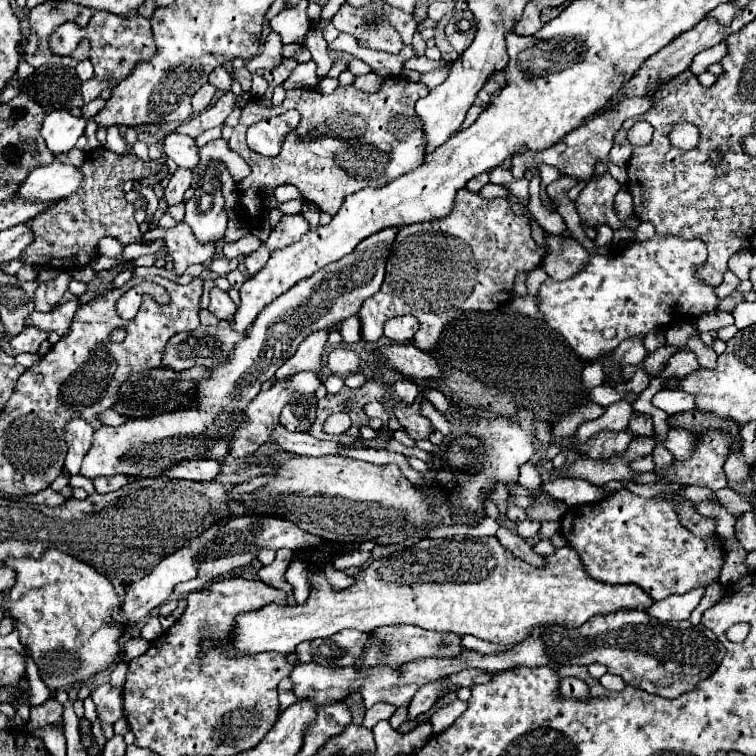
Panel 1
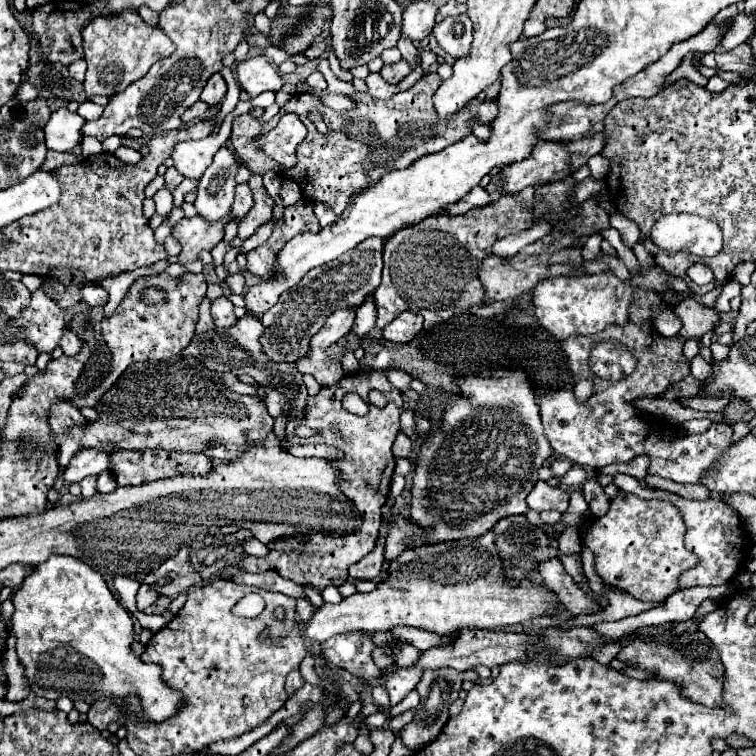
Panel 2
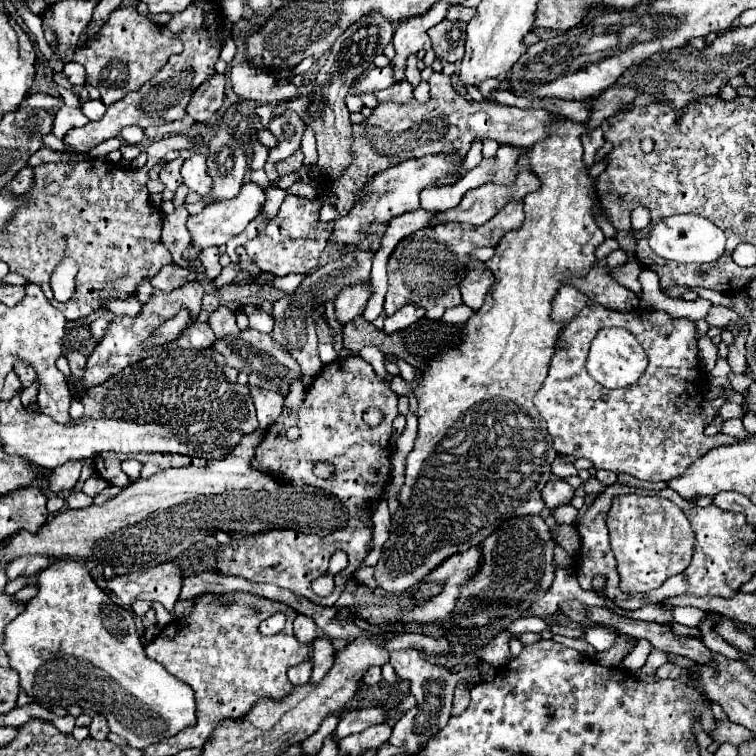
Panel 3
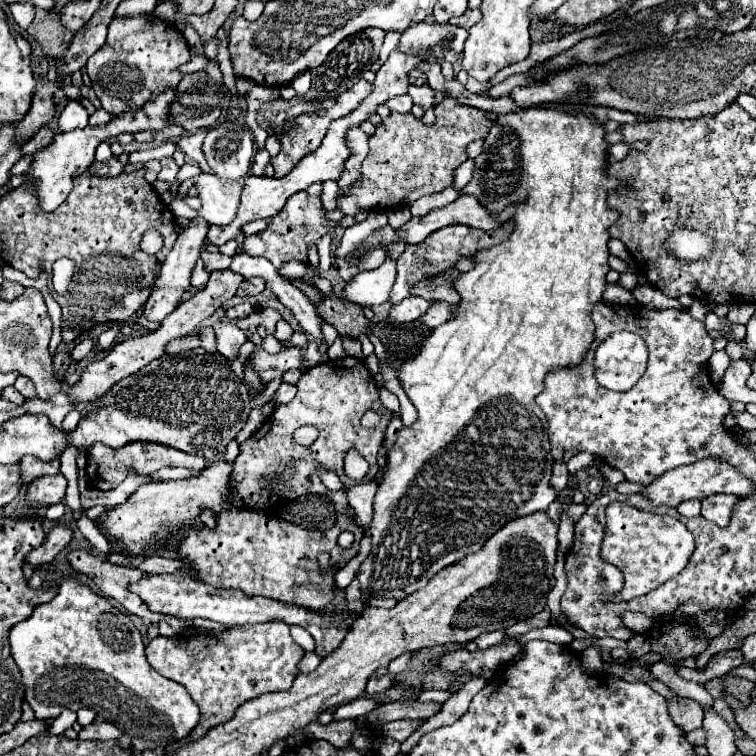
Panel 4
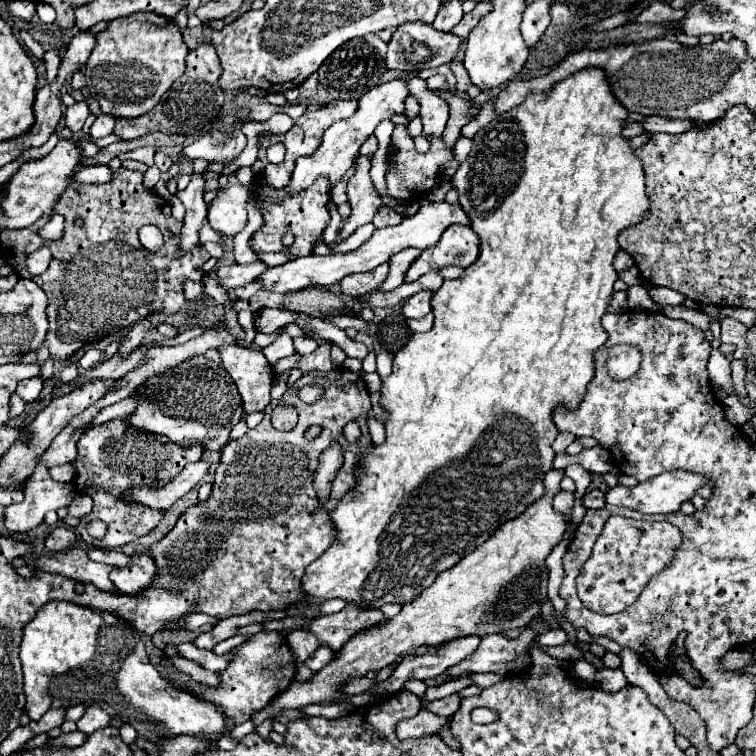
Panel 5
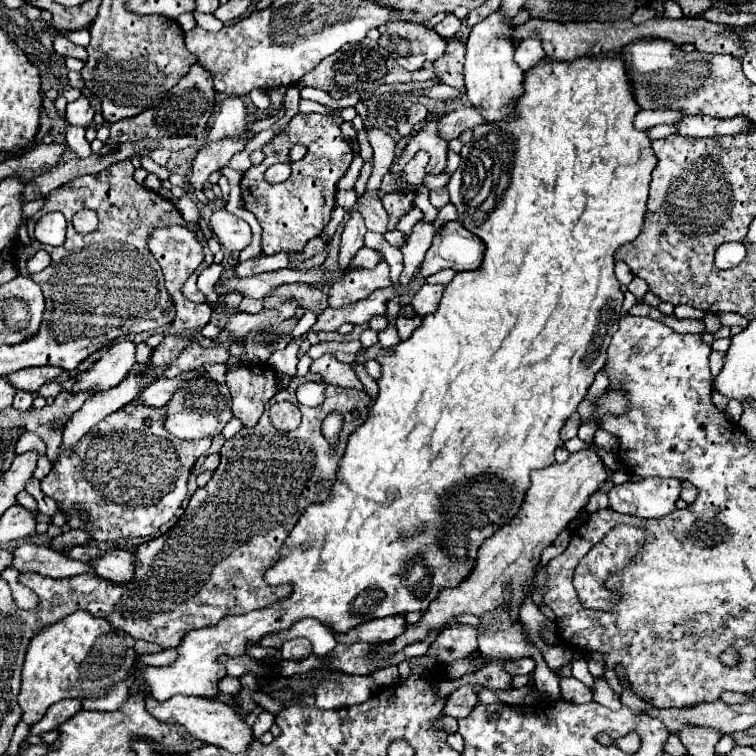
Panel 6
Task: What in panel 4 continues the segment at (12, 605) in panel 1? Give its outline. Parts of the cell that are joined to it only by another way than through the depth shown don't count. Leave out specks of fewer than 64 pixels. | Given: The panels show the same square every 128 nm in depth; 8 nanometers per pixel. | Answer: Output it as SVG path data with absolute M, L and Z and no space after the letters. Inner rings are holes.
M64 578L56 598L34 608L34 614L16 624L10 630L12 658L16 660L22 672L22 684L26 690L26 702L32 706L36 720L54 720L62 710L80 710L90 708L98 716L106 718L118 726L124 734L134 736L136 750L156 750L164 748L170 742L186 738L200 720L200 710L190 698L188 690L174 680L158 674L144 656L144 642L138 628L132 624L128 614L110 612L106 600L94 594L88 586Z

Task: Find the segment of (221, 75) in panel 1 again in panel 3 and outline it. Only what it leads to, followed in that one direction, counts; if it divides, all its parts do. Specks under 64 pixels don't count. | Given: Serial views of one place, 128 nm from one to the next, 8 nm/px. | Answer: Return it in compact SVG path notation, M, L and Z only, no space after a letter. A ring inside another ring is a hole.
M212 76L202 86L198 86L198 90L192 94L186 114L196 122L212 120L224 102L224 82L224 76Z

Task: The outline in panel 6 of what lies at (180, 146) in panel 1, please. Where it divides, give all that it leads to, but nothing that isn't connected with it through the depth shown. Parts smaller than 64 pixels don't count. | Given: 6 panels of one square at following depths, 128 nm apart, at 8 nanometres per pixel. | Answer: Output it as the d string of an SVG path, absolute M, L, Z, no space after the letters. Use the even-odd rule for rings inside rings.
M214 210L210 218L210 228L228 252L242 252L252 238L250 226L226 210Z

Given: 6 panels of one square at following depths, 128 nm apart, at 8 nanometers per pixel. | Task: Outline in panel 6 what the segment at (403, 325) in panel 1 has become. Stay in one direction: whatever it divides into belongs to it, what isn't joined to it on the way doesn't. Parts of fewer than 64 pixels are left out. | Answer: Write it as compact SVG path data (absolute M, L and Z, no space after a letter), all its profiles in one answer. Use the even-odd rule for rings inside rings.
M424 284L416 294L414 294L414 300L412 300L412 306L414 310L420 314L420 316L426 316L426 314L432 314L438 304L440 304L440 298L442 298L442 292L444 292L444 286L436 284Z

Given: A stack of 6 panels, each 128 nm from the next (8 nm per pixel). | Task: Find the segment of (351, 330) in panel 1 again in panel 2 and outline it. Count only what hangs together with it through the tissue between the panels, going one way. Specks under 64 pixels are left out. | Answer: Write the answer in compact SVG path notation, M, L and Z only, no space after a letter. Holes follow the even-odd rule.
M368 296L368 300L364 304L360 304L360 308L356 308L356 322L352 328L352 334L362 338L368 334L368 330L376 324L376 306L372 304L372 296Z

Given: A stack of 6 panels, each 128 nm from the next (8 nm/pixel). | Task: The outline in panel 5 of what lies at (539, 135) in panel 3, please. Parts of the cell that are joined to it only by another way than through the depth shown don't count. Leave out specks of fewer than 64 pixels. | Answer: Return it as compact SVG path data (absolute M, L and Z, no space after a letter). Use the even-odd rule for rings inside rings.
M396 126L394 134L392 134L392 142L396 144L396 152L394 156L390 156L390 166L386 172L386 182L388 182L388 194L396 200L404 200L404 202L414 202L418 200L418 196L426 196L436 184L438 184L438 174L444 168L444 164L448 160L452 160L452 150L446 148L442 138L432 138L430 140L430 148L426 154L418 154L414 148L414 140L408 134L406 126Z

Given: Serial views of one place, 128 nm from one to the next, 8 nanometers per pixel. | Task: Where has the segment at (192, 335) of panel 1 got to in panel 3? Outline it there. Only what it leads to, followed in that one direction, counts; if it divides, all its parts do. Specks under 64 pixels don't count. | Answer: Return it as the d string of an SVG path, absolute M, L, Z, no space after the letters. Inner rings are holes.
M254 328L242 330L238 336L230 336L226 340L216 340L214 348L226 358L228 366L234 366L236 370L248 370L250 374L250 386L258 386L262 390L276 390L276 392L288 392L288 386L294 378L300 376L300 366L290 356L286 348L280 348L268 334L262 334Z

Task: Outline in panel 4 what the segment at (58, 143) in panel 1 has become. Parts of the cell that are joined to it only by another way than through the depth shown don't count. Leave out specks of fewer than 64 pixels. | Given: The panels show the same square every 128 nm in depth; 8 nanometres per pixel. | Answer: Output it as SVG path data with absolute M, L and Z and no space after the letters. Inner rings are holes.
M70 100L66 104L66 108L62 110L62 114L58 118L58 124L60 124L62 132L70 132L70 130L76 130L76 128L86 128L88 126L88 112L80 102Z

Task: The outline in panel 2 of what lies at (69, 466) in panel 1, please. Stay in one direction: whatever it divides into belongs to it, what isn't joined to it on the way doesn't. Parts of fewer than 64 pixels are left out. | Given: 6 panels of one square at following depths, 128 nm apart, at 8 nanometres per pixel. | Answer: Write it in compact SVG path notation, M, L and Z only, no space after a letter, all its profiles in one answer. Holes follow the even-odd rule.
M58 400L52 406L52 412L50 412L48 420L50 420L52 432L60 438L60 452L58 452L56 462L58 462L60 468L66 468L70 458L80 450L80 444L74 438L74 432L84 428L86 418L76 408L72 408L72 404L68 404L64 400Z

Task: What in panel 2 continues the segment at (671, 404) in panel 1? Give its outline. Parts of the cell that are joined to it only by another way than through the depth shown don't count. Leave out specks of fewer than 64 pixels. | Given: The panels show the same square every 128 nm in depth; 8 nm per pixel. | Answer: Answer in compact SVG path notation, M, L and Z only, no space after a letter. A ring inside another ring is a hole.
M698 396L698 398L682 398L680 402L682 402L684 406L690 406L690 408L694 408L694 410L724 412L730 400L724 400L724 398L722 398L722 400L714 400L714 398L702 398L702 396Z

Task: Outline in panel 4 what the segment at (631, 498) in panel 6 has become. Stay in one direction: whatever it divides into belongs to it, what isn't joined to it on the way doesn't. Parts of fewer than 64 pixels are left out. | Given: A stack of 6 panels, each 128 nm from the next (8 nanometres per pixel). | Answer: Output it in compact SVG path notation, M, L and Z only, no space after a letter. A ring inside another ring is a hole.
M706 458L700 460L696 464L688 464L688 466L680 466L674 470L664 472L664 476L656 478L652 484L648 484L640 494L648 500L654 502L654 506L672 506L676 508L680 502L684 500L702 500L710 494L718 494L718 492L726 492L726 494L734 494L734 496L748 496L754 490L752 482L748 478L744 478L740 472L736 472L730 464L720 462L716 458Z

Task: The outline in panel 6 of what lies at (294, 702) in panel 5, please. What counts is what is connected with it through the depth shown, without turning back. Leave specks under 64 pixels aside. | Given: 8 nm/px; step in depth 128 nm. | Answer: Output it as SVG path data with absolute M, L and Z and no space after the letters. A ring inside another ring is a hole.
M594 442L592 448L570 454L570 458L562 464L552 464L544 470L530 472L530 488L520 506L520 512L480 546L472 576L458 588L442 590L440 596L424 612L424 618L418 624L408 624L402 636L398 636L392 642L380 644L382 648L380 654L390 656L392 652L398 652L408 644L426 638L430 630L450 626L454 616L460 614L480 616L488 610L496 610L504 602L510 602L510 616L516 618L520 612L522 598L530 588L530 580L534 576L534 568L540 560L542 550L558 538L558 534L568 526L572 518L578 516L578 512L588 504L588 498L602 488L606 478L608 470L602 464L602 458L598 456Z

